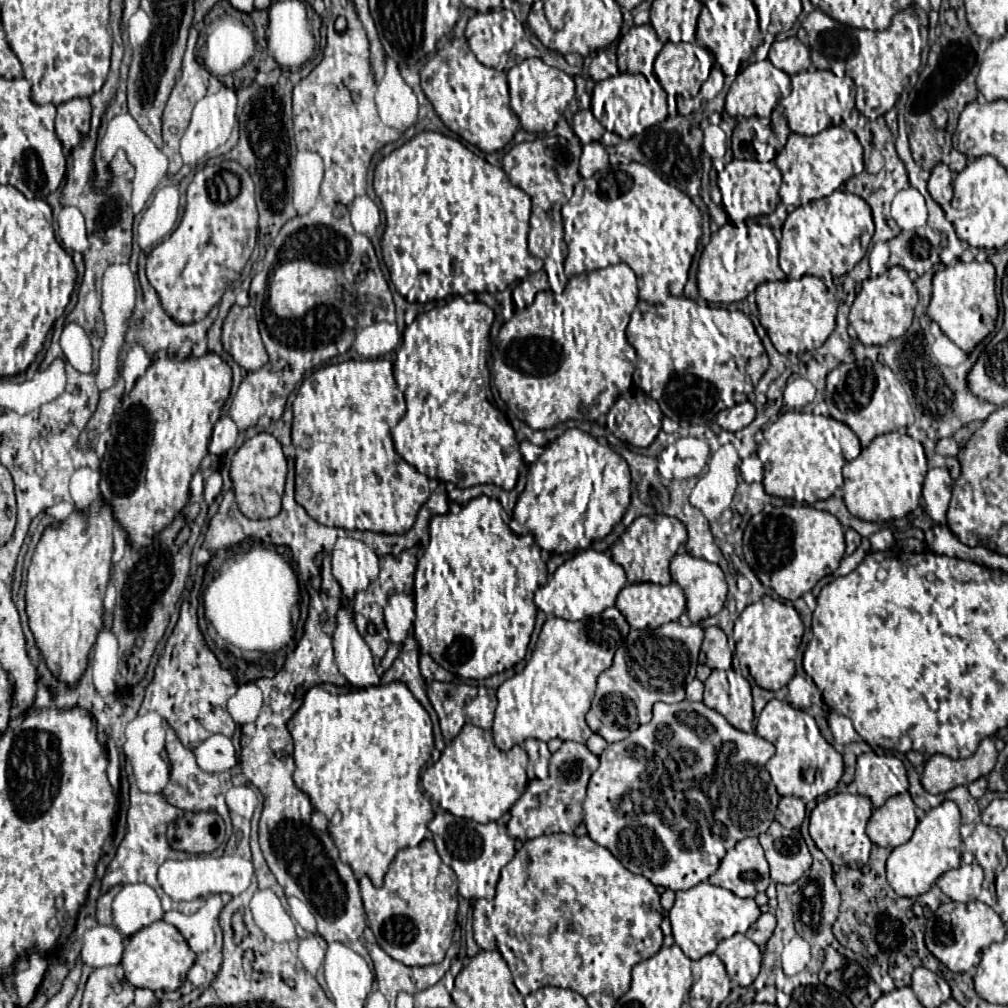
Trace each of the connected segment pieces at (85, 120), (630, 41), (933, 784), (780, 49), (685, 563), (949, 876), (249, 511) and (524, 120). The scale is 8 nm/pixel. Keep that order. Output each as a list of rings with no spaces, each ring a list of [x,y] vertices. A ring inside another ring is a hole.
[[[71,99],[57,107],[55,133],[65,149],[73,149],[89,131],[89,99]]]
[[[635,25],[621,39],[617,47],[619,73],[651,73],[653,61],[661,51],[663,43],[659,41],[651,25]]]
[[[987,737],[979,743],[975,755],[967,759],[951,759],[945,755],[931,755],[923,763],[921,785],[931,795],[943,795],[959,785],[969,785],[975,779],[987,775],[995,767],[997,749]]]
[[[787,37],[783,41],[775,41],[769,51],[769,61],[777,69],[781,69],[789,75],[807,71],[811,67],[809,49],[797,37]]]
[[[681,553],[671,559],[671,577],[685,591],[687,615],[689,615],[691,623],[699,623],[707,617],[713,617],[723,609],[725,597],[727,597],[727,581],[725,581],[725,575],[719,565],[707,563],[705,559],[695,559],[693,555],[687,555],[687,553]]]
[[[963,863],[957,869],[943,873],[937,879],[937,885],[953,901],[961,901],[961,903],[975,901],[983,885],[983,869],[977,863],[971,863],[971,865]]]
[[[259,433],[247,439],[237,449],[231,463],[231,481],[233,481],[235,501],[241,513],[249,519],[269,519],[279,515],[285,477],[287,477],[287,459],[283,455],[281,443],[269,433]]]
[[[525,59],[521,65],[515,65],[507,71],[507,81],[511,93],[511,109],[519,117],[523,129],[529,133],[552,131],[575,95],[573,79],[555,67],[545,65],[541,59]]]

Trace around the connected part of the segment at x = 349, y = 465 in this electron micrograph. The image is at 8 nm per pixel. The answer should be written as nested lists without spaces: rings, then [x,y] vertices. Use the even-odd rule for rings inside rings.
[[[351,359],[345,363],[337,363],[337,365],[327,365],[303,381],[303,385],[299,387],[299,393],[295,397],[295,403],[293,403],[291,439],[297,449],[297,455],[295,455],[295,501],[309,513],[309,517],[313,517],[317,523],[329,525],[329,527],[341,527],[341,529],[349,529],[349,531],[359,529],[359,531],[373,531],[373,533],[387,533],[387,535],[407,533],[413,527],[421,505],[431,495],[431,489],[429,489],[429,479],[425,475],[421,475],[419,471],[415,471],[415,467],[411,467],[403,457],[399,457],[393,447],[391,429],[399,423],[399,419],[403,415],[405,415],[405,399],[403,399],[403,393],[395,385],[393,365],[387,359],[365,359],[365,361]]]

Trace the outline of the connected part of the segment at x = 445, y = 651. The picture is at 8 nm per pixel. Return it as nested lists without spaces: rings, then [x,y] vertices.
[[[487,495],[471,499],[457,515],[437,515],[430,521],[429,545],[415,569],[415,639],[423,653],[429,653],[443,669],[459,677],[487,679],[511,669],[527,653],[537,613],[533,595],[541,581],[547,581],[547,567],[535,539],[531,535],[515,535],[507,518],[501,503]]]

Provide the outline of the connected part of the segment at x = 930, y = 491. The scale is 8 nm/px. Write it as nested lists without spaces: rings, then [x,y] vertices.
[[[929,469],[925,483],[923,483],[923,507],[925,513],[937,524],[947,524],[947,507],[951,501],[953,479],[949,471],[943,469]]]

